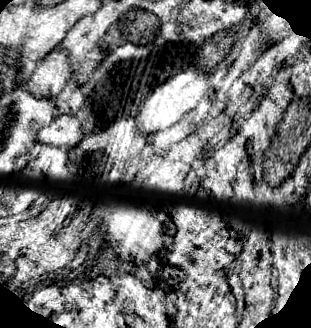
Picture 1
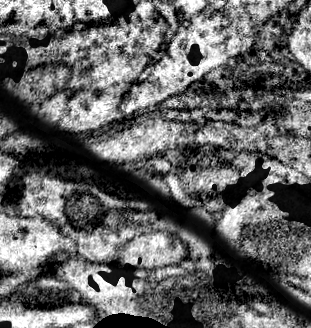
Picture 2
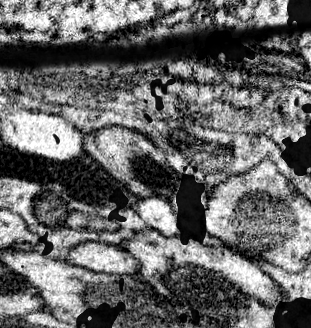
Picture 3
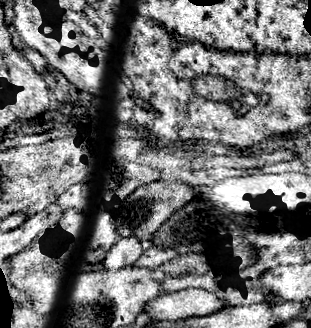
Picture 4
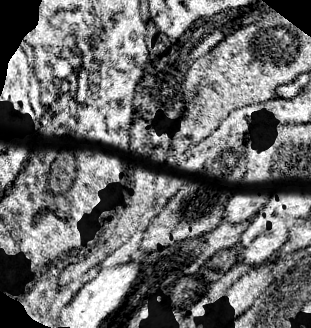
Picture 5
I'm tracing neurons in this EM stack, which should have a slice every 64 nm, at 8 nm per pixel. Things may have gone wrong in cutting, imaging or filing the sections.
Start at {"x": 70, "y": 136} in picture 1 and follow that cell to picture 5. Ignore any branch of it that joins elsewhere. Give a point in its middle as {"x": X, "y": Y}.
{"x": 244, "y": 205}

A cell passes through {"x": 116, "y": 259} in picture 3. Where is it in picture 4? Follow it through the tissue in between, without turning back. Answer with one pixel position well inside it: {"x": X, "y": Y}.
{"x": 198, "y": 302}

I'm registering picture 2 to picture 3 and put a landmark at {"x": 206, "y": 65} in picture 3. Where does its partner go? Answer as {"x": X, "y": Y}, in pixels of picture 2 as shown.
{"x": 202, "y": 93}

